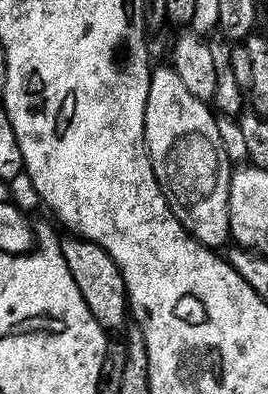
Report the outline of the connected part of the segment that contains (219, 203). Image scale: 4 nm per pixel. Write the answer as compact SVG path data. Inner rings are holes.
M174 67L156 68L151 75L147 100L147 150L153 163L153 171L173 215L202 245L206 245L208 249L222 250L222 245L231 241L229 191L233 163L229 155L225 155L219 117L208 102L197 99L185 88L185 83L181 83L181 75L177 75Z

